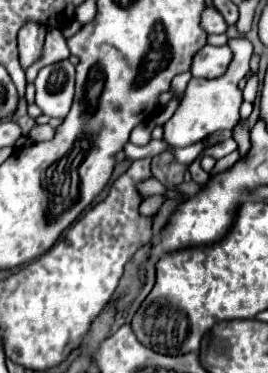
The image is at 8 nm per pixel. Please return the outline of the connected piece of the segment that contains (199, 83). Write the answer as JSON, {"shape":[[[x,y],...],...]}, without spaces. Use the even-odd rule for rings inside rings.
{"shape":[[[236,37],[228,45],[232,45],[234,61],[230,69],[218,77],[218,79],[192,79],[186,87],[186,97],[178,105],[176,113],[170,117],[170,121],[164,127],[164,139],[166,143],[174,147],[186,147],[198,141],[204,141],[208,135],[220,131],[220,129],[232,129],[238,121],[238,109],[242,103],[242,91],[238,89],[238,83],[246,77],[250,71],[250,57],[252,57],[252,43],[246,37]]]}

